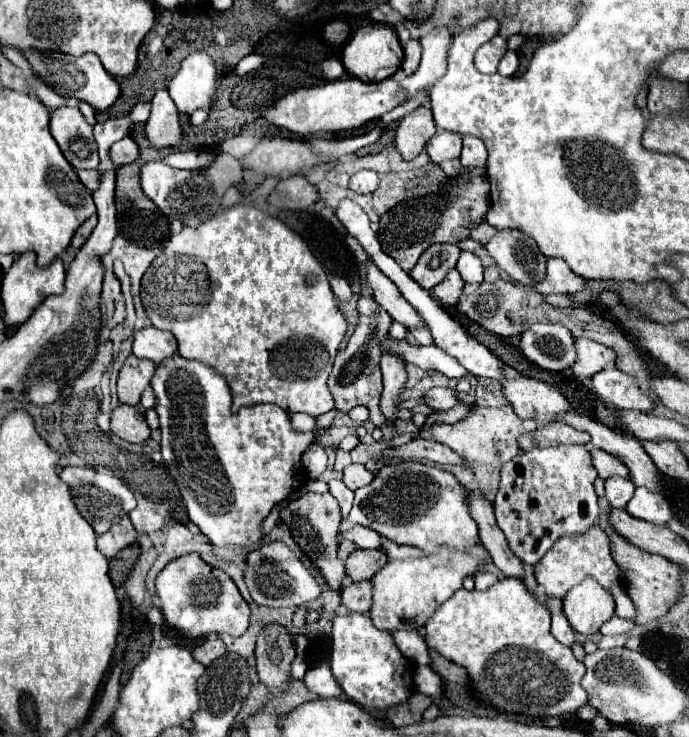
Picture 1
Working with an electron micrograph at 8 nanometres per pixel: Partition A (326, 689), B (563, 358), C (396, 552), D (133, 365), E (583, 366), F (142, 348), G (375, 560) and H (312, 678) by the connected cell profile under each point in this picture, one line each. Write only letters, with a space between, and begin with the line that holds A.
A H
B
C
D
E
F
G

